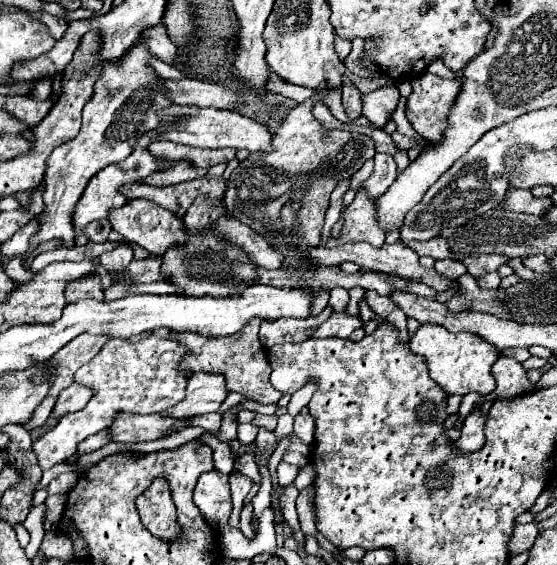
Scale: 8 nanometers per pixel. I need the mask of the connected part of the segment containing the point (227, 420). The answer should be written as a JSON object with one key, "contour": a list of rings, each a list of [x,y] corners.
{"contour":[[[231,408],[229,412],[223,414],[223,424],[219,428],[219,432],[215,434],[221,442],[227,442],[227,440],[237,440],[237,422],[233,420],[235,418],[235,410]]]}

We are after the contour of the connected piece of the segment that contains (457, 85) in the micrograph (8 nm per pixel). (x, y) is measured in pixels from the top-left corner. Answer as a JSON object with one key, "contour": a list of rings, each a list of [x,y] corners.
{"contour":[[[423,72],[421,76],[411,80],[413,92],[407,98],[407,120],[411,122],[411,126],[415,128],[415,132],[419,132],[425,140],[429,142],[439,142],[443,138],[443,130],[447,128],[447,114],[449,108],[455,102],[455,96],[461,90],[461,80],[445,80],[439,76],[433,76],[429,72]]]}

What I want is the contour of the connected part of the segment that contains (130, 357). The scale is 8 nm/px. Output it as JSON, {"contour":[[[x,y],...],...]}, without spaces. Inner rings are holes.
{"contour":[[[109,340],[91,362],[83,364],[75,372],[75,382],[85,384],[95,392],[91,402],[81,412],[63,416],[53,430],[33,442],[41,470],[49,470],[55,464],[71,458],[79,442],[83,442],[91,434],[105,430],[113,422],[113,416],[119,412],[153,414],[163,412],[183,400],[187,376],[181,376],[179,362],[185,352],[185,346],[177,344],[175,340]]]}

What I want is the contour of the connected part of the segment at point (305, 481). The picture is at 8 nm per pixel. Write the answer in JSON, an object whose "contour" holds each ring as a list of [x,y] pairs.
{"contour":[[[309,463],[305,467],[301,468],[297,478],[295,478],[295,486],[297,486],[298,490],[303,490],[303,488],[307,488],[307,486],[311,486],[313,484],[313,480],[316,477],[316,469],[312,463]]]}

